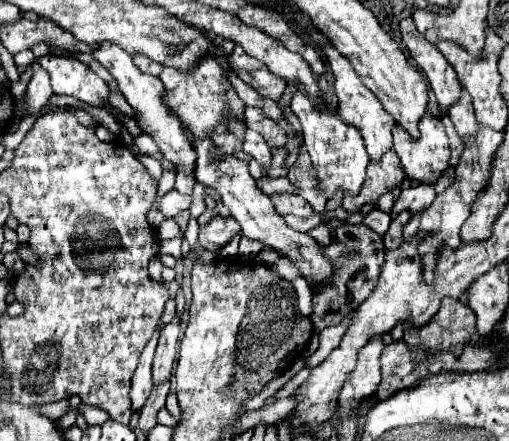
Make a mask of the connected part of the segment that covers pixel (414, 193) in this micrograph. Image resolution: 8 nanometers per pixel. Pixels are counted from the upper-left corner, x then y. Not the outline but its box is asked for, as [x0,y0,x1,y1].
[390,183,436,219]

